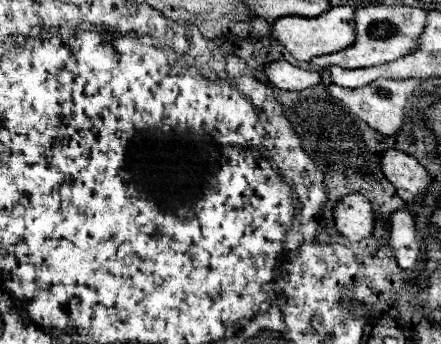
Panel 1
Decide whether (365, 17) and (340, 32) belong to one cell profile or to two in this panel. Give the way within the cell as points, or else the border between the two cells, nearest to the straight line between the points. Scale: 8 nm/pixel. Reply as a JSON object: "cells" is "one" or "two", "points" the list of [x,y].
{"cells":"two","points":[[309,62],[316,56],[333,54],[348,48],[352,44],[355,40],[354,14],[356,6]]}

